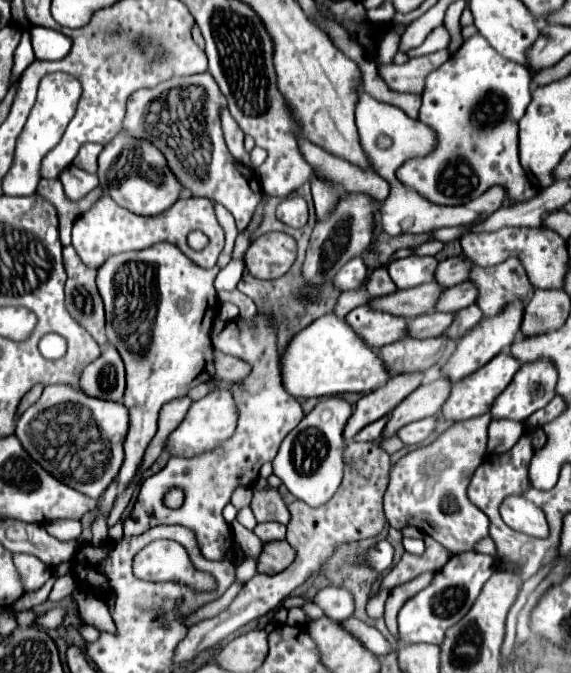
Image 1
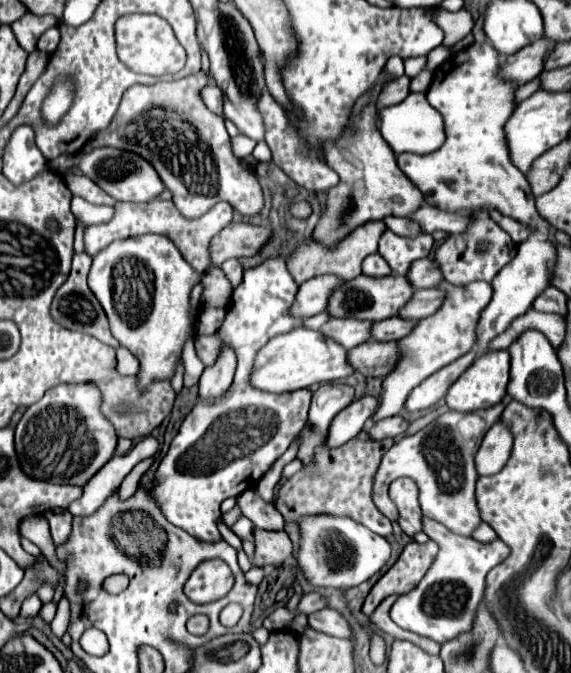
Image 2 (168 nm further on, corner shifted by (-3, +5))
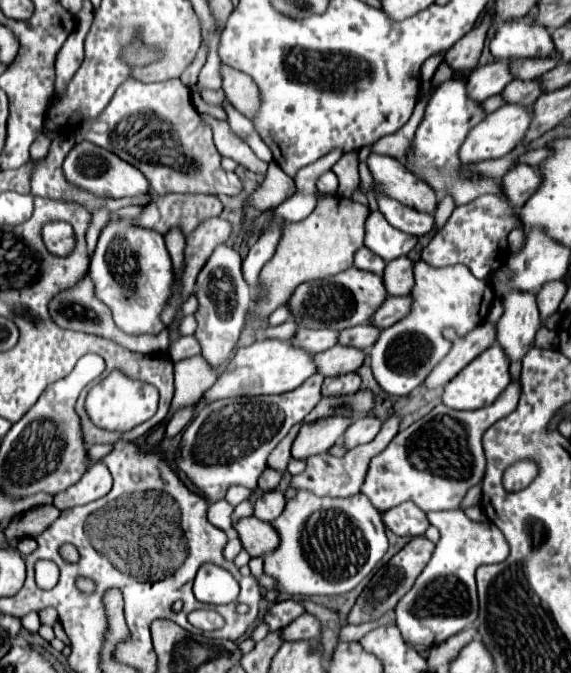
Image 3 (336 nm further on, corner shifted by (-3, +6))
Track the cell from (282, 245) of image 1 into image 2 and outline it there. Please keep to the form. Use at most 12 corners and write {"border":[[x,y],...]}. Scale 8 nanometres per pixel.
{"border":[[227,224],[211,240],[211,268],[257,254],[271,230]]}

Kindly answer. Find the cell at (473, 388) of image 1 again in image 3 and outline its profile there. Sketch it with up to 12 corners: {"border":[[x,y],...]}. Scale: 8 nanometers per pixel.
{"border":[[491,345],[451,383],[451,409],[491,405],[509,383],[507,357]]}

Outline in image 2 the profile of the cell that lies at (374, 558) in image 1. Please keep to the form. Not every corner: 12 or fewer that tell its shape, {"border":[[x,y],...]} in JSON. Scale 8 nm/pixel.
{"border":[[349,516],[299,520],[297,566],[317,588],[347,590],[391,556]]}

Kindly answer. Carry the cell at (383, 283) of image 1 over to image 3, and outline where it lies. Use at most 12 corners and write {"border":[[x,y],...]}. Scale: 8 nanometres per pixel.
{"border":[[367,247],[355,255],[355,267],[383,275],[385,261]]}

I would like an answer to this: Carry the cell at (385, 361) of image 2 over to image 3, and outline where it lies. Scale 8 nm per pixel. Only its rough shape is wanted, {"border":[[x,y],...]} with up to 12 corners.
{"border":[[335,345],[317,353],[319,373],[335,377],[359,371],[367,351]]}

